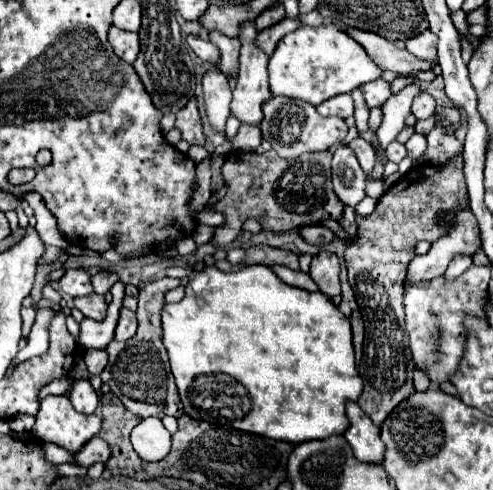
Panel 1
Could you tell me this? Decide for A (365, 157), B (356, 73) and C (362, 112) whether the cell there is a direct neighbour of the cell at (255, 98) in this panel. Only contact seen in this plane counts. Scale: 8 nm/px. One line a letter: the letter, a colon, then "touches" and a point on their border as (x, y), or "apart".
A: apart
B: touches (267, 76)
C: apart

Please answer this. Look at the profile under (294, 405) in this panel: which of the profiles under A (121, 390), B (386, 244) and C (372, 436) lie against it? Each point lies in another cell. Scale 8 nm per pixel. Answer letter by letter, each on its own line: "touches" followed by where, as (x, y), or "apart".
A: touches (169, 359)
B: touches (362, 382)
C: touches (346, 414)

